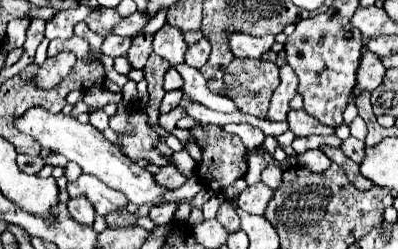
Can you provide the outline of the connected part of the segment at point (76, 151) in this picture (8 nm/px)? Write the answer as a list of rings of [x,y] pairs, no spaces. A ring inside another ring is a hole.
[[[34,107],[32,111],[26,111],[26,115],[22,115],[22,119],[18,119],[16,127],[22,133],[32,135],[42,147],[50,147],[54,153],[62,153],[68,161],[78,163],[82,167],[82,173],[94,175],[100,181],[104,181],[108,187],[122,191],[136,205],[158,203],[162,199],[162,195],[166,193],[164,187],[156,187],[152,173],[148,173],[144,167],[136,165],[134,161],[130,161],[116,145],[112,145],[102,135],[102,131],[98,131],[92,125],[82,125],[74,117],[66,117],[62,113],[52,115],[48,111],[40,111],[40,107]]]

